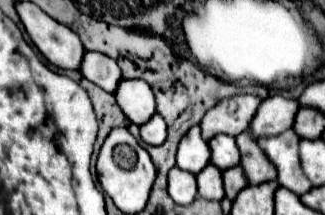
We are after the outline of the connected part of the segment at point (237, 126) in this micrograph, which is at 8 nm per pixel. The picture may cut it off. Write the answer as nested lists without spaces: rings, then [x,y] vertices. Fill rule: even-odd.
[[[236,95],[228,97],[226,101],[220,101],[212,109],[206,111],[200,129],[202,129],[202,139],[210,141],[214,135],[226,133],[226,135],[240,135],[242,131],[248,129],[250,117],[254,117],[260,97],[256,95]]]

